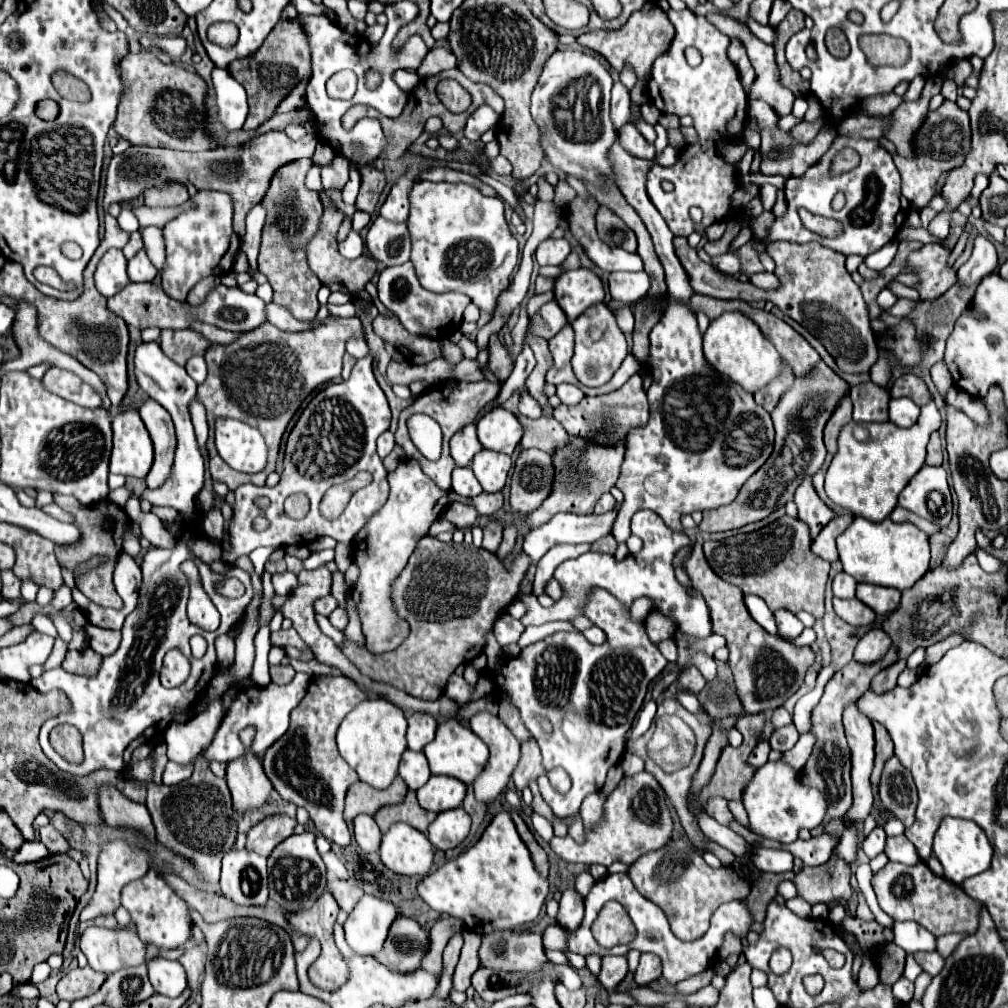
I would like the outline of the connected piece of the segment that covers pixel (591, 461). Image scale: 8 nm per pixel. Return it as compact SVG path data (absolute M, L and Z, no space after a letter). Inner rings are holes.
M570 437L570 443L558 447L552 457L556 467L552 495L532 515L526 515L526 523L532 523L532 519L552 519L556 513L592 513L600 495L614 487L624 459L624 449L622 445L596 447L592 443L584 443L584 439Z

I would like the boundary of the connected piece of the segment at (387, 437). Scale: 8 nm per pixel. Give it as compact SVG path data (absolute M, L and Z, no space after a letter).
M384 431L380 435L380 439L378 439L378 455L380 455L380 459L384 459L394 449L394 445L396 445L394 435L390 431Z

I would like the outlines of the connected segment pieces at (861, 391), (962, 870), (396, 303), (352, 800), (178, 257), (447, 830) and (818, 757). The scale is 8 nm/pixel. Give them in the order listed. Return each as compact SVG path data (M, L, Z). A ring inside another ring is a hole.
M868 381L850 389L850 399L854 403L854 421L856 423L884 423L888 421L888 401L890 393Z
M944 817L934 835L934 855L944 867L944 877L952 879L952 883L960 885L964 879L972 877L976 873L982 873L990 867L992 845L990 845L986 833L974 821Z
M404 263L400 267L386 267L378 277L378 297L380 301L400 319L400 323L410 333L420 333L428 337L442 337L444 333L450 333L460 327L462 323L462 311L470 303L470 297L464 293L430 293L426 291L414 273L412 263Z
M396 777L388 789L374 789L368 783L356 781L354 785L348 787L348 793L346 793L344 819L350 825L350 821L360 813L374 815L378 811L378 807L402 803L406 791L408 791L408 787L402 783L400 777Z
M198 191L194 197L196 207L180 213L168 221L162 229L166 243L166 263L162 269L162 287L174 299L184 301L188 291L204 277L230 272L234 263L234 251L240 247L240 239L233 229L233 201L230 195L220 191Z
M458 807L438 813L434 823L428 827L428 839L436 849L448 851L458 847L470 831L470 815Z
M892 645L890 651L876 663L864 665L864 663L856 663L850 661L848 665L844 665L838 673L834 673L834 677L828 681L824 695L820 699L820 703L816 705L814 713L812 713L812 733L816 733L818 741L814 745L814 751L808 759L808 763L804 765L804 769L800 771L800 779L802 783L816 787L818 791L822 791L828 799L828 813L822 821L822 825L818 825L812 835L822 835L826 823L830 823L832 819L842 819L848 811L848 807L852 805L852 791L850 791L850 755L848 755L848 745L846 745L846 737L844 737L844 727L842 727L842 711L846 705L854 703L860 695L864 695L868 691L868 683L872 681L872 677L876 673L880 673L882 669L890 667L898 655L896 655L896 647Z

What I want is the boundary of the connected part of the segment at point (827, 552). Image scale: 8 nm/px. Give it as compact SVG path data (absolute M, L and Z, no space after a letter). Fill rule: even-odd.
M844 513L840 517L834 517L820 533L818 537L812 541L812 553L826 559L826 561L836 561L838 559L838 551L836 551L836 537L852 523L854 515Z

